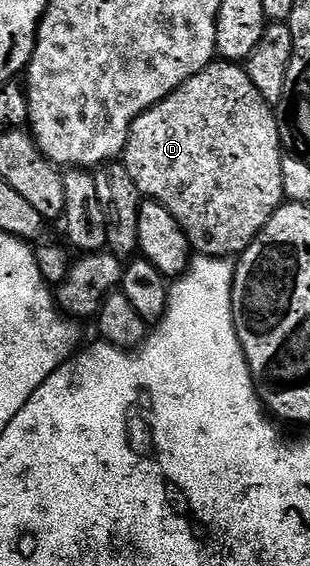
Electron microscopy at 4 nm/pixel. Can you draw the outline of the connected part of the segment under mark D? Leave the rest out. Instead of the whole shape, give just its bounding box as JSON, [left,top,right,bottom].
[122,59,285,259]

